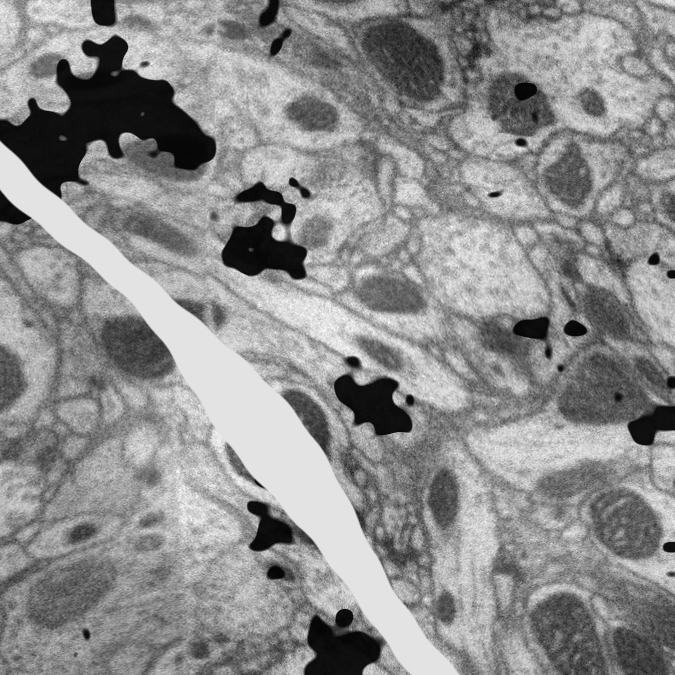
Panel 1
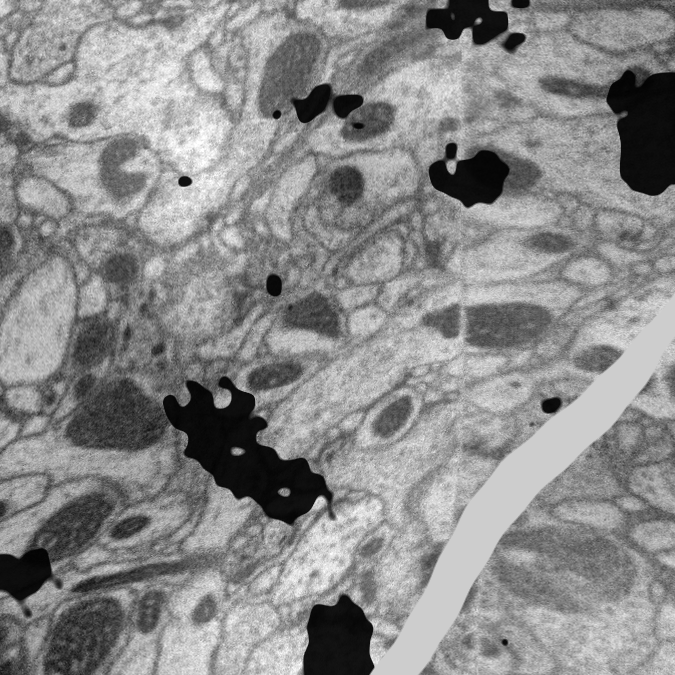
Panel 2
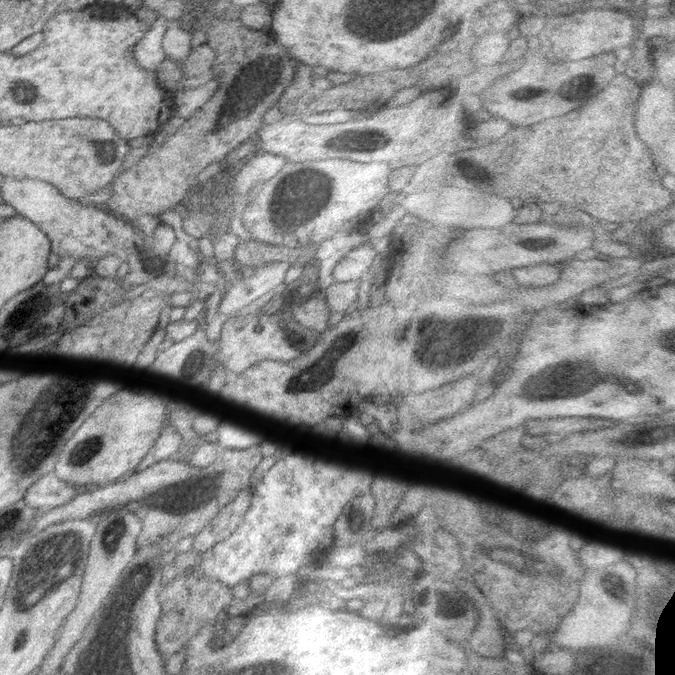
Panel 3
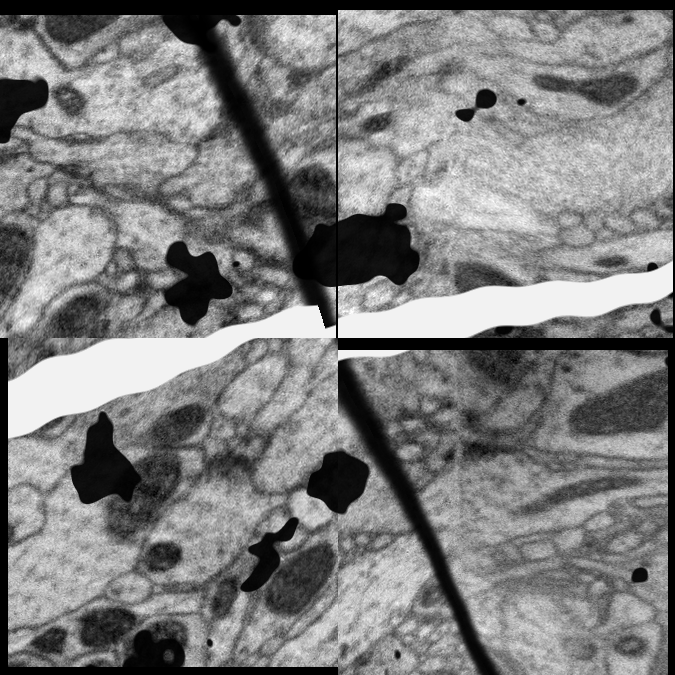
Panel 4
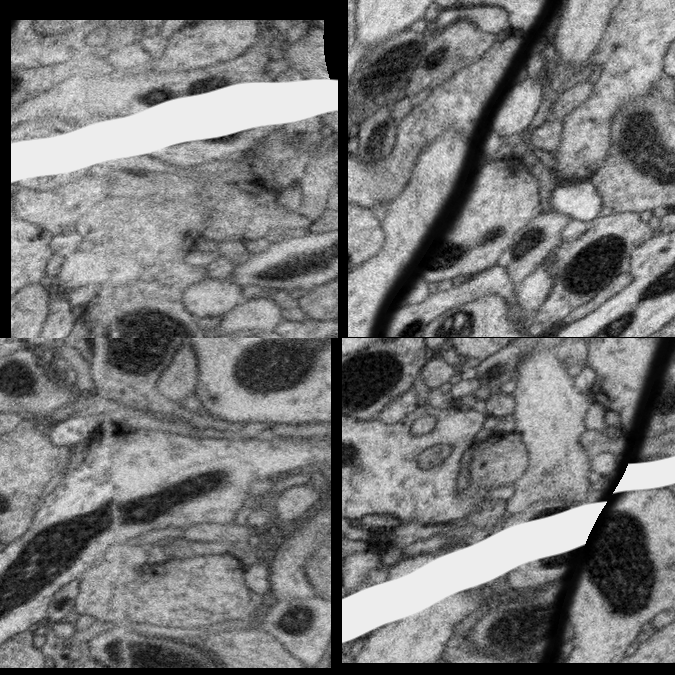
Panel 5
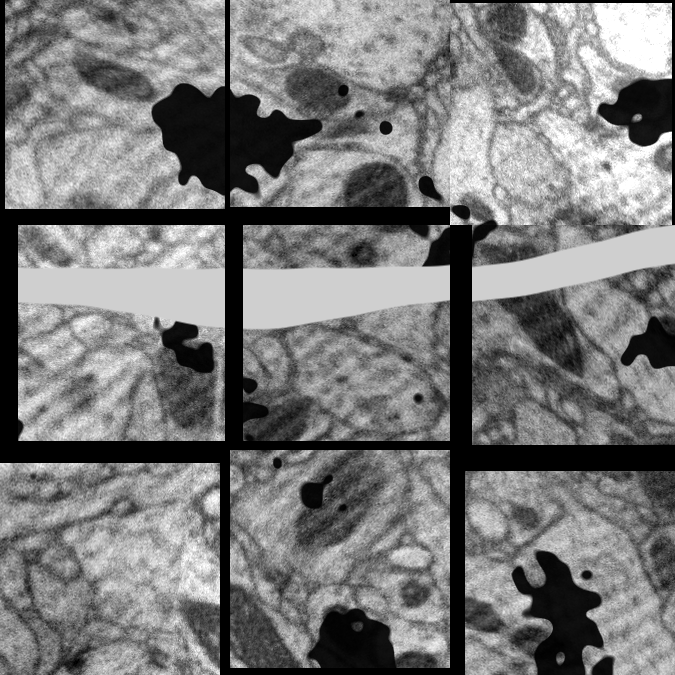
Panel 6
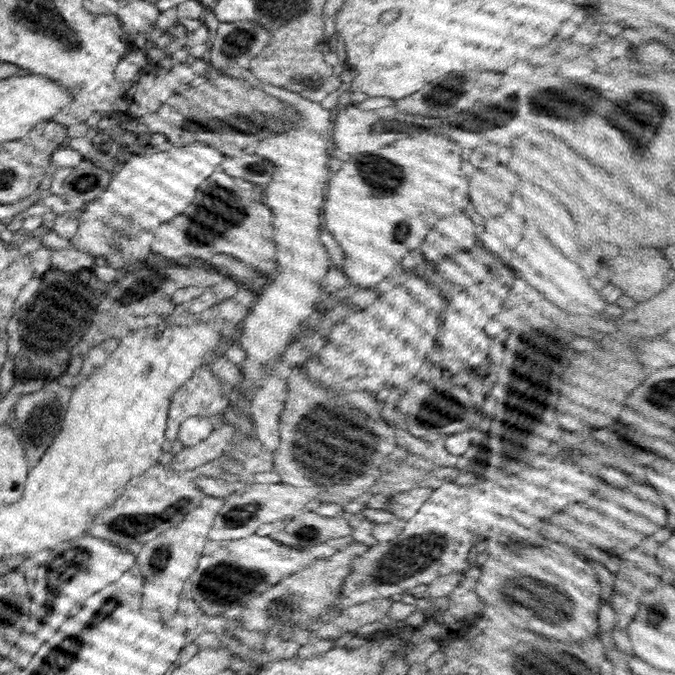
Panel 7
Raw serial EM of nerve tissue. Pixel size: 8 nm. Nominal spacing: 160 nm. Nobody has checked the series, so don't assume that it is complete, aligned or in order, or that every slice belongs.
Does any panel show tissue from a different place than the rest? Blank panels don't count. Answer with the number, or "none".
none

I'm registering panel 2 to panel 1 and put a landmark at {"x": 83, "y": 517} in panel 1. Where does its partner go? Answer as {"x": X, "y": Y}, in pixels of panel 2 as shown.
{"x": 586, "y": 496}

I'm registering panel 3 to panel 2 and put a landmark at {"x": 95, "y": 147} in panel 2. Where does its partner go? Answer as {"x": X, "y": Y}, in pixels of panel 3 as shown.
{"x": 53, "y": 131}

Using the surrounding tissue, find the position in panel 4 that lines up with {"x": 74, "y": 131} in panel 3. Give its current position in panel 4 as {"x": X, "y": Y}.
{"x": 138, "y": 139}

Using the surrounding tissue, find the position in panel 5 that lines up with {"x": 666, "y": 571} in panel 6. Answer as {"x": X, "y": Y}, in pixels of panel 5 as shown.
{"x": 375, "y": 191}

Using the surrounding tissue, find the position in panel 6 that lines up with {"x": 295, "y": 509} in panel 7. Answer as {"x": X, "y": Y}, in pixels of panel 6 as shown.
{"x": 350, "y": 577}

